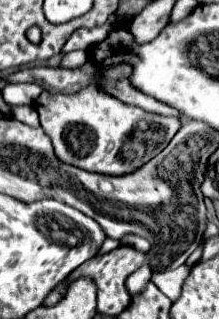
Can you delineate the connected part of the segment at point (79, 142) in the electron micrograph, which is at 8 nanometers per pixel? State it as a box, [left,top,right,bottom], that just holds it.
[35,63,179,175]

